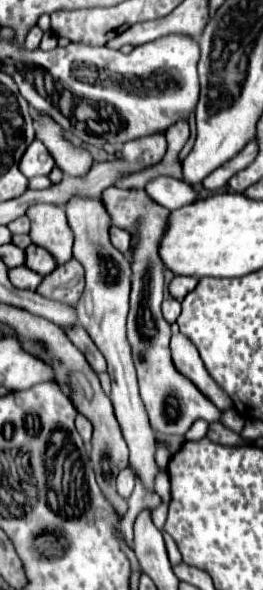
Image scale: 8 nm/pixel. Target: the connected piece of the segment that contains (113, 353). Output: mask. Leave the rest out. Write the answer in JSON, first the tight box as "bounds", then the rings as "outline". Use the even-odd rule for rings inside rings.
{"bounds":[66,196,156,490],"outline":[[[72,196],[66,204],[68,224],[74,232],[74,258],[84,266],[86,270],[86,288],[82,298],[76,304],[78,310],[78,322],[84,326],[84,330],[90,334],[98,350],[104,354],[108,362],[108,374],[112,382],[110,400],[116,412],[116,418],[120,422],[122,434],[126,438],[126,444],[130,448],[130,462],[140,474],[144,486],[152,490],[152,480],[156,472],[154,462],[154,440],[156,434],[152,432],[148,424],[148,416],[144,410],[144,404],[138,394],[138,382],[136,382],[136,370],[130,356],[130,344],[126,340],[126,316],[128,316],[128,298],[130,298],[130,262],[128,258],[118,252],[110,244],[110,214],[106,212],[106,206],[102,204],[102,198],[90,198],[90,196]]]}

